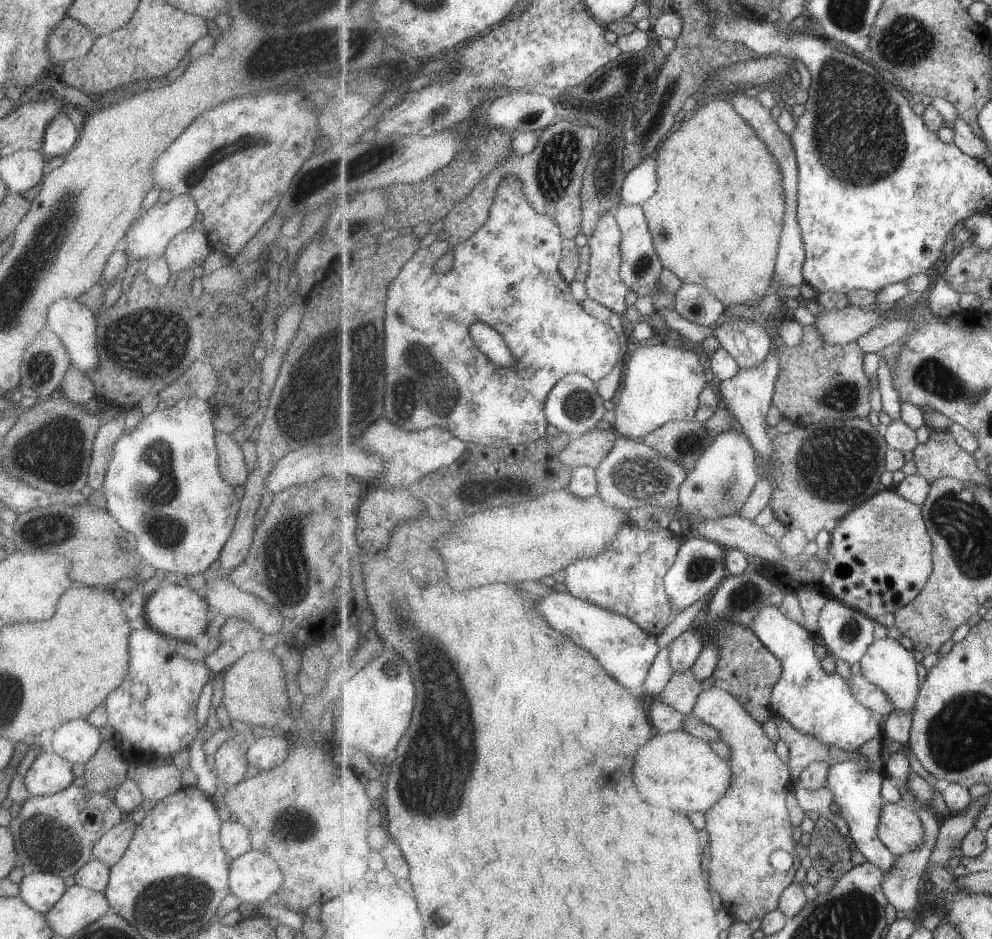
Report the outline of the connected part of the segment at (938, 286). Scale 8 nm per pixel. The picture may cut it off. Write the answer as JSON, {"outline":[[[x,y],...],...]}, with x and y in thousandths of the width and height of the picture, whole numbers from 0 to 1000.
{"outline":[[[950,292],[945,296],[941,306],[935,308],[932,319],[944,338],[956,338],[971,331],[967,324],[969,312]]]}

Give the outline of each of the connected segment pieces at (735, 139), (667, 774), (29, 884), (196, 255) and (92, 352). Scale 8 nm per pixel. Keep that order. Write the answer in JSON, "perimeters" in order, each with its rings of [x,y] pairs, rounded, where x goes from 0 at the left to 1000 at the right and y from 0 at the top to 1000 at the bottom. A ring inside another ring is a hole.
{"perimeters":[[[[714,101],[708,103],[702,116],[694,121],[691,128],[684,131],[680,138],[667,151],[663,164],[663,188],[663,201],[656,211],[653,211],[647,217],[647,220],[651,226],[651,231],[659,251],[660,264],[670,284],[681,290],[690,301],[701,301],[710,305],[719,315],[727,319],[732,327],[743,326],[743,324],[753,325],[759,319],[765,319],[765,317],[781,311],[778,298],[781,293],[781,282],[793,226],[789,184],[785,171],[771,153],[771,150],[765,145],[760,135],[743,119],[738,109],[733,109],[727,103],[720,104]]],[[[676,778],[664,781],[646,797],[640,812],[640,835],[644,843],[660,858],[684,863],[684,865],[711,865],[723,856],[738,834],[736,812],[725,805],[718,792],[703,786],[696,780]]],[[[25,929],[18,947],[27,965],[45,973],[61,956],[66,945],[64,936],[52,929]]],[[[192,243],[180,246],[165,264],[163,271],[173,291],[197,285],[206,278],[213,266],[205,247],[195,246]]],[[[64,316],[53,321],[47,327],[46,349],[49,349],[61,361],[61,364],[68,372],[71,388],[77,392],[77,395],[82,395],[87,399],[88,395],[95,393],[99,389],[99,383],[102,380],[99,380],[97,376],[97,343],[95,333],[77,317]]]]}

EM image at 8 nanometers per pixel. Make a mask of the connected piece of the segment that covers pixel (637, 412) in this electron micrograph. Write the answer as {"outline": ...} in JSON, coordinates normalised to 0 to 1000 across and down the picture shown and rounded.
{"outline":[[[674,365],[645,368],[635,377],[631,388],[628,411],[620,427],[618,456],[622,461],[628,465],[648,469],[674,448],[693,448],[701,445],[707,432],[705,420],[715,411],[717,400],[714,389],[705,377],[705,371]]]}

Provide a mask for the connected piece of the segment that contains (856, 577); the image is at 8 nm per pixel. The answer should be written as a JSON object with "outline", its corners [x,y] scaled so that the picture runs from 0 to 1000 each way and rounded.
{"outline":[[[901,519],[889,520],[874,535],[853,547],[852,552],[846,556],[846,560],[842,562],[837,581],[838,592],[834,596],[836,611],[833,610],[832,616],[838,619],[840,617],[840,620],[837,622],[833,617],[832,619],[836,628],[840,624],[839,635],[881,659],[894,652],[902,654],[907,647],[920,641],[933,625],[939,610],[943,607],[942,575],[934,562],[929,538],[910,530]]]}

